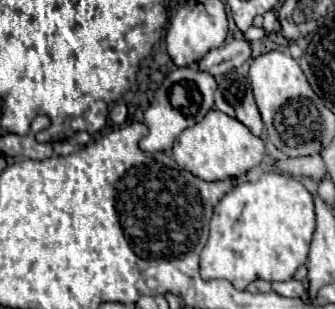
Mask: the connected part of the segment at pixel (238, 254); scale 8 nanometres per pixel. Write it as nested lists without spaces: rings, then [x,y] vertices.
[[[264,172],[256,182],[236,184],[216,206],[210,220],[210,238],[200,254],[204,280],[224,278],[236,290],[246,290],[256,278],[290,280],[308,258],[316,228],[312,194],[292,176]]]

